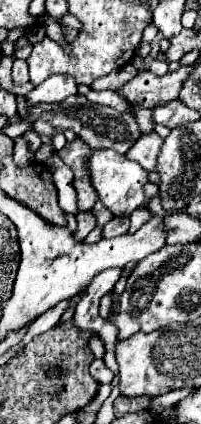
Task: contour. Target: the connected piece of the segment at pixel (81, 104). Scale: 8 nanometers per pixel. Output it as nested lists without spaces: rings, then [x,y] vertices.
[[[71,95],[67,101],[63,103],[55,103],[55,105],[39,105],[33,109],[27,109],[27,103],[23,97],[17,99],[19,105],[19,115],[23,119],[29,119],[33,123],[33,131],[35,133],[43,133],[43,135],[53,135],[57,131],[65,131],[65,129],[73,129],[77,135],[83,137],[83,141],[87,141],[87,145],[91,149],[113,149],[121,155],[125,155],[131,145],[139,139],[141,131],[139,125],[135,121],[135,117],[131,113],[119,113],[111,107],[105,105],[95,105],[89,103],[83,95]]]

